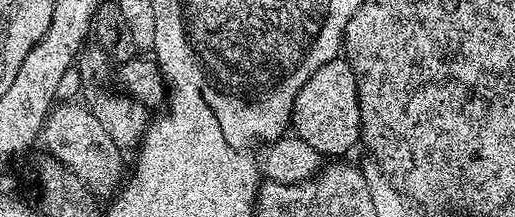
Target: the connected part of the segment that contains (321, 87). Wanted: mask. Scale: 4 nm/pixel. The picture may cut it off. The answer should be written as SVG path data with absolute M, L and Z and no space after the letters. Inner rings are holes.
M338 57L327 61L323 69L315 69L311 81L303 85L299 97L295 99L291 127L299 138L307 141L307 145L311 145L311 149L318 151L322 157L348 156L345 154L356 143L358 146L362 142L359 89L349 62Z

